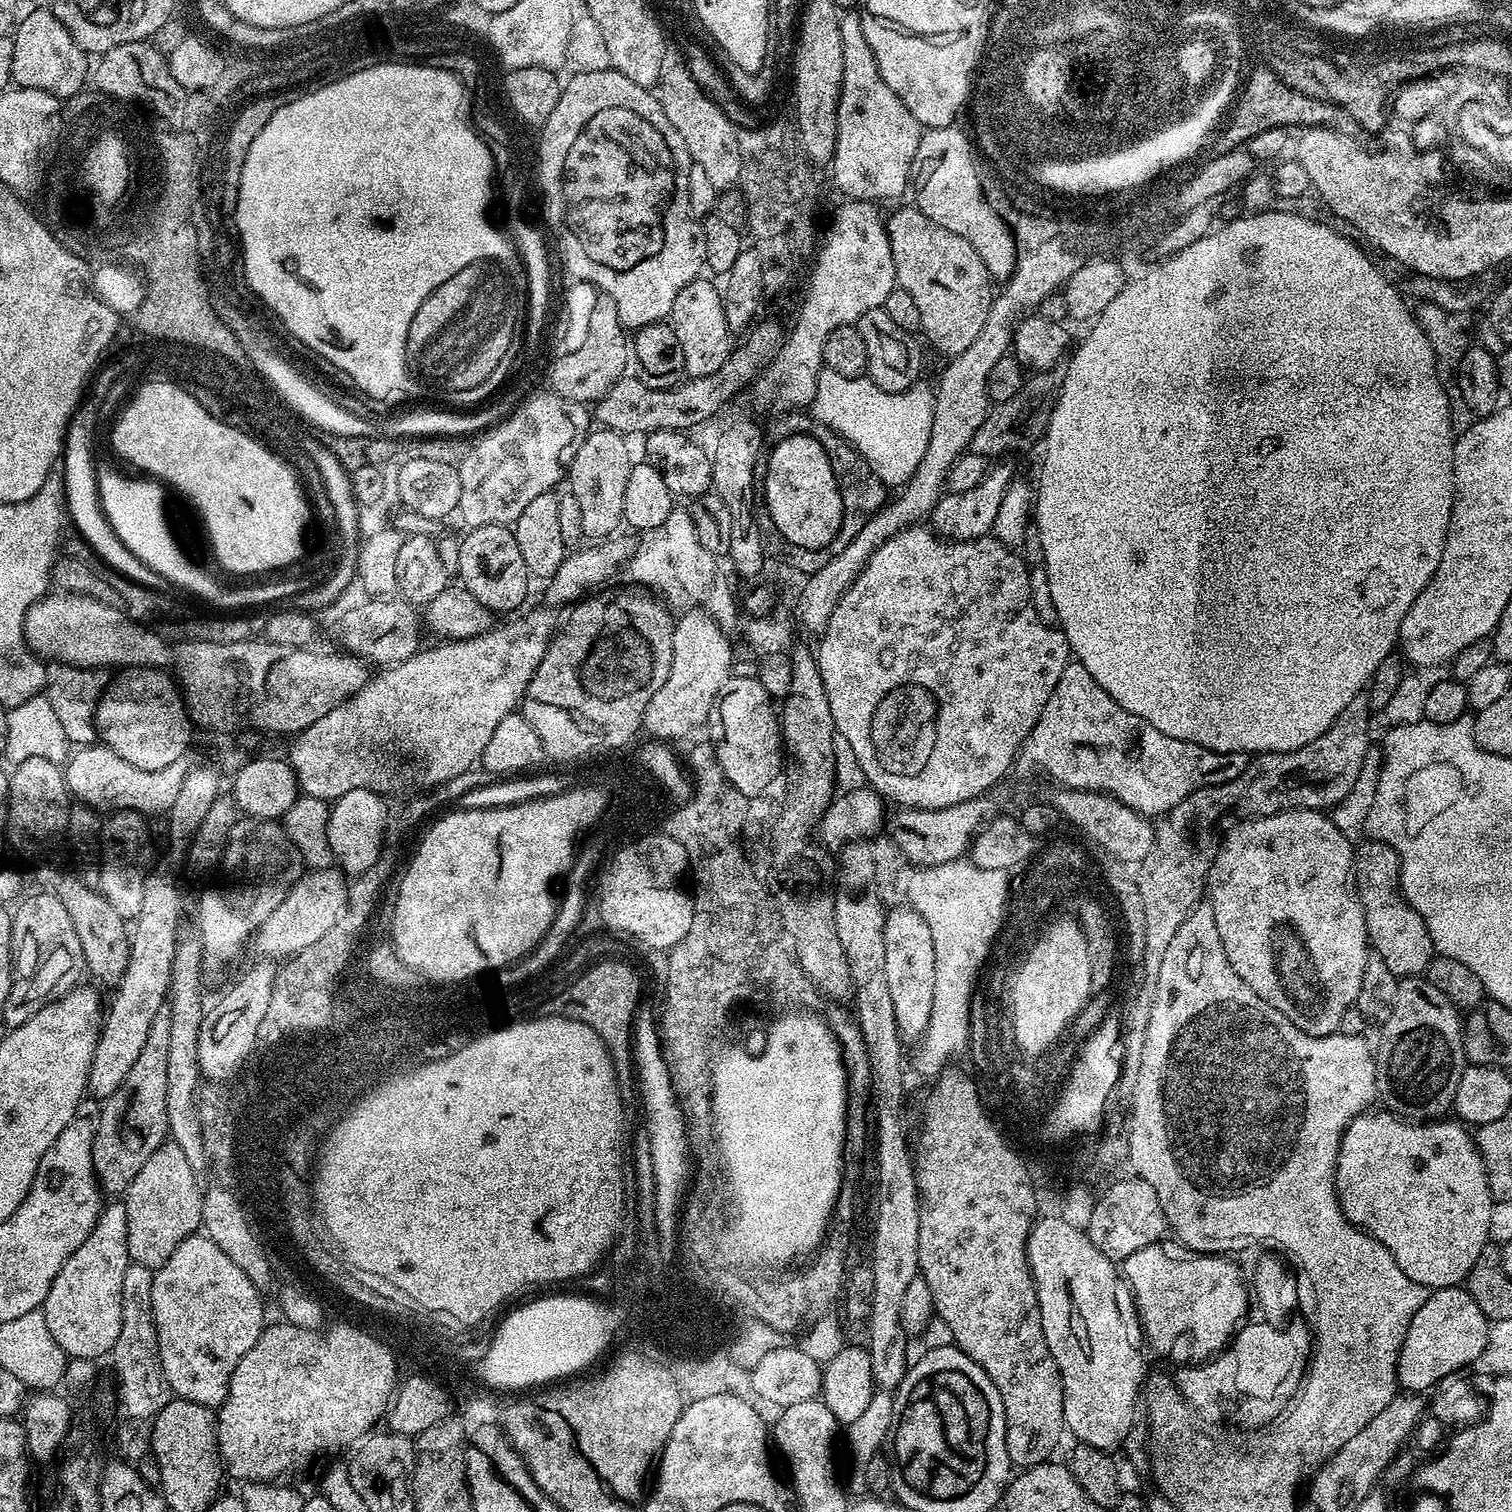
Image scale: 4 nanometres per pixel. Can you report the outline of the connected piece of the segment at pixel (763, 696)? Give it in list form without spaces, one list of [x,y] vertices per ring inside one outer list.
[[[736,674],[723,684],[708,715],[706,730],[710,732],[708,738],[713,745],[719,765],[722,766],[723,773],[731,785],[749,800],[754,800],[775,780],[782,766],[782,752],[784,753],[782,724],[772,705],[774,705],[773,699],[757,677]]]

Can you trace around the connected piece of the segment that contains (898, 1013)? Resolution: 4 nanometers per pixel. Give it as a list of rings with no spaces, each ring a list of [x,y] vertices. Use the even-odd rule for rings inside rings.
[[[910,906],[896,908],[884,918],[886,981],[893,999],[894,1018],[901,1037],[923,1037],[934,998],[934,942],[924,919]]]

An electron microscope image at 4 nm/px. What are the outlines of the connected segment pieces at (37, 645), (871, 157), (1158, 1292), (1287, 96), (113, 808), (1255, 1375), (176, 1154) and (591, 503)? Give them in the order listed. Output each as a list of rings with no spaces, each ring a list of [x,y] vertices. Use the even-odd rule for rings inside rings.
[[[57,592],[44,596],[32,604],[24,619],[24,637],[28,648],[41,659],[57,663],[74,665],[76,668],[125,667],[169,667],[174,660],[174,652],[169,641],[153,627],[138,624],[126,618],[124,613],[106,606],[92,596],[80,596],[76,593]]]
[[[848,10],[840,17],[842,26],[842,82],[838,102],[836,153],[830,161],[832,180],[848,200],[892,200],[910,188],[914,154],[922,125],[906,110],[902,98],[886,86],[878,70],[874,50],[866,42],[861,13]]]
[[[1161,1242],[1151,1244],[1134,1254],[1130,1254],[1122,1262],[1122,1276],[1132,1283],[1136,1291],[1136,1304],[1144,1308],[1144,1316],[1148,1319],[1148,1340],[1152,1348],[1160,1356],[1169,1356],[1177,1363],[1194,1364],[1211,1360],[1228,1348],[1230,1341],[1241,1327],[1240,1319],[1248,1312],[1250,1304],[1250,1288],[1246,1276],[1234,1261],[1228,1260],[1224,1254],[1205,1254],[1194,1252],[1179,1242]]]
[[[1253,67],[1247,73],[1238,99],[1244,104],[1244,136],[1248,141],[1262,134],[1264,126],[1266,130],[1271,128],[1289,130],[1333,128],[1335,132],[1345,132],[1347,136],[1353,138],[1359,137],[1362,132],[1359,122],[1351,117],[1342,106],[1307,97],[1304,92],[1291,89],[1276,73],[1266,67]]]
[[[93,742],[77,747],[67,757],[62,771],[69,793],[75,799],[77,796],[82,802],[80,804],[89,809],[109,814],[117,812],[164,814],[174,806],[174,798],[178,798],[178,790],[190,771],[188,763],[187,759],[183,759],[170,762],[170,766],[162,766],[162,770],[138,770],[138,766],[130,766],[126,758],[118,758],[118,754],[114,754],[104,744]]]
[[[1298,1316],[1298,1319],[1287,1321],[1285,1326],[1272,1325],[1267,1322],[1259,1322],[1252,1326],[1247,1325],[1241,1329],[1246,1338],[1256,1338],[1256,1348],[1244,1350],[1242,1356],[1238,1354],[1238,1384],[1240,1388],[1253,1394],[1257,1402],[1270,1399],[1287,1380],[1296,1364],[1303,1363],[1311,1353],[1312,1335],[1308,1322]]]
[[[160,1144],[158,1150],[146,1158],[146,1166],[138,1170],[134,1182],[130,1182],[122,1196],[122,1203],[126,1206],[128,1259],[131,1263],[153,1270],[161,1268],[170,1254],[178,1250],[180,1243],[201,1227],[204,1212],[197,1193],[202,1184],[196,1181],[196,1176],[197,1169],[186,1162],[186,1154],[182,1154],[182,1146],[177,1144]]]
[[[598,428],[589,431],[587,438],[576,448],[569,461],[566,482],[582,509],[582,530],[585,537],[611,537],[615,533],[612,531],[624,524],[622,506],[626,499],[627,479],[634,463],[626,442],[627,439],[619,432]]]

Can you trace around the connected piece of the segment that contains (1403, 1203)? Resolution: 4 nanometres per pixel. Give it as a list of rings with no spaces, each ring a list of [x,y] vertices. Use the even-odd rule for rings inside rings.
[[[1369,1110],[1360,1113],[1351,1120],[1344,1132],[1336,1160],[1336,1196],[1340,1200],[1340,1208],[1351,1224],[1364,1229],[1375,1240],[1382,1242],[1382,1246],[1386,1246],[1386,1250],[1390,1250],[1390,1254],[1394,1254],[1394,1262],[1398,1262],[1398,1266],[1402,1270],[1402,1274],[1406,1274],[1406,1278],[1418,1282],[1429,1290],[1463,1285],[1467,1281],[1474,1262],[1478,1262],[1478,1254],[1482,1254],[1484,1247],[1490,1243],[1490,1216],[1494,1203],[1492,1191],[1488,1185],[1484,1159],[1480,1157],[1480,1152],[1476,1148],[1473,1133],[1463,1123],[1452,1118],[1441,1118],[1431,1122],[1413,1122],[1397,1116],[1394,1112],[1376,1111]]]

